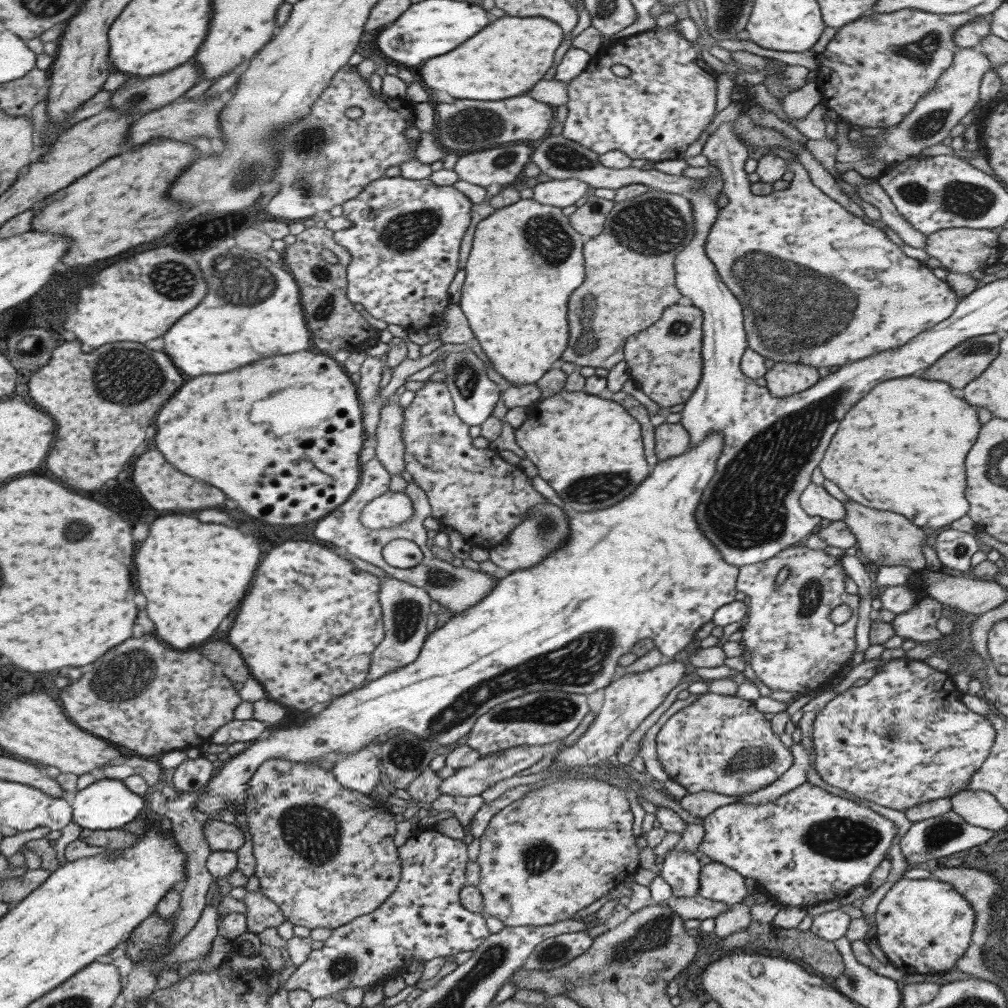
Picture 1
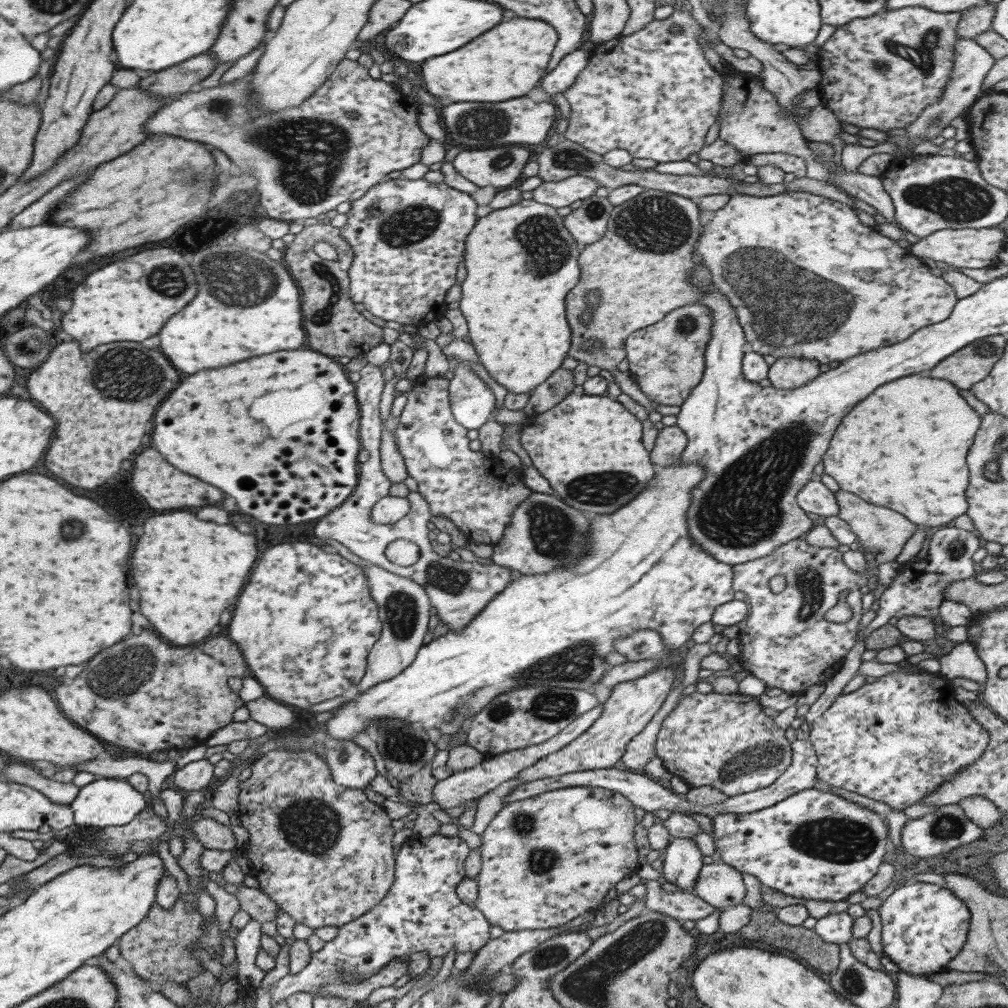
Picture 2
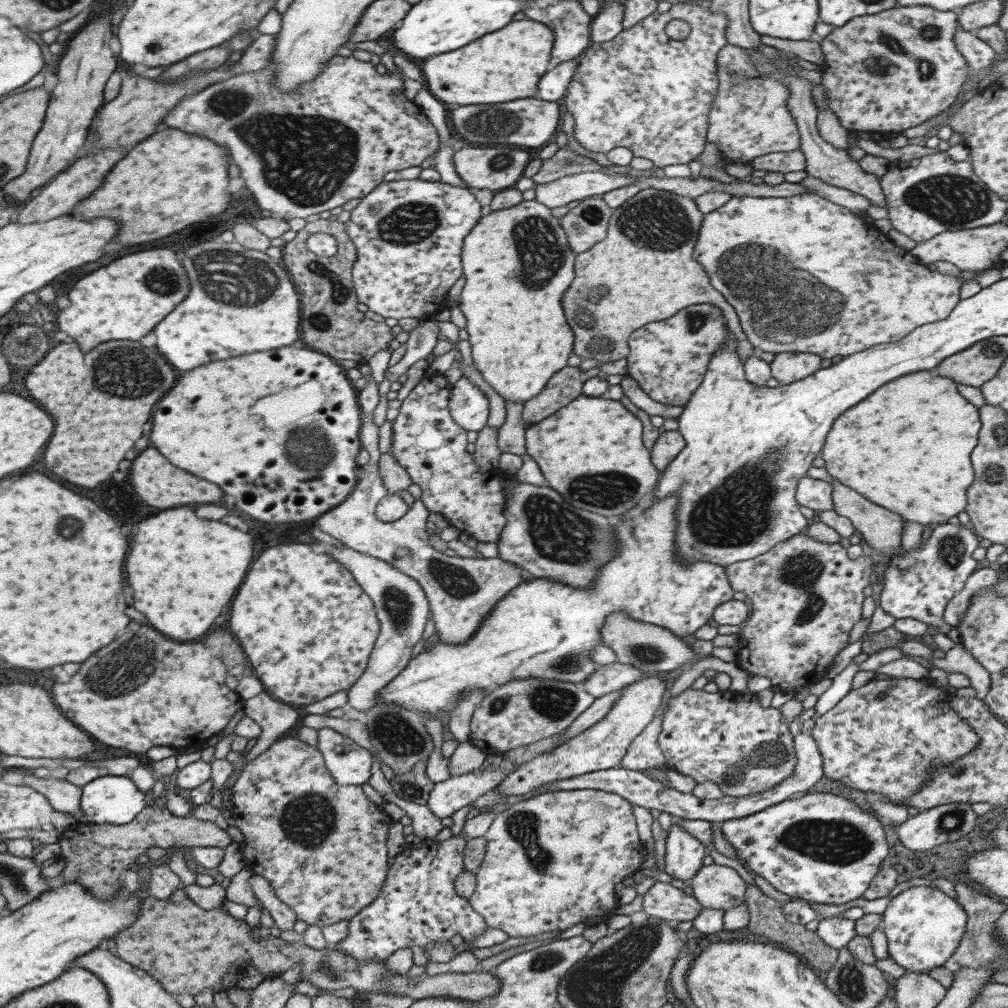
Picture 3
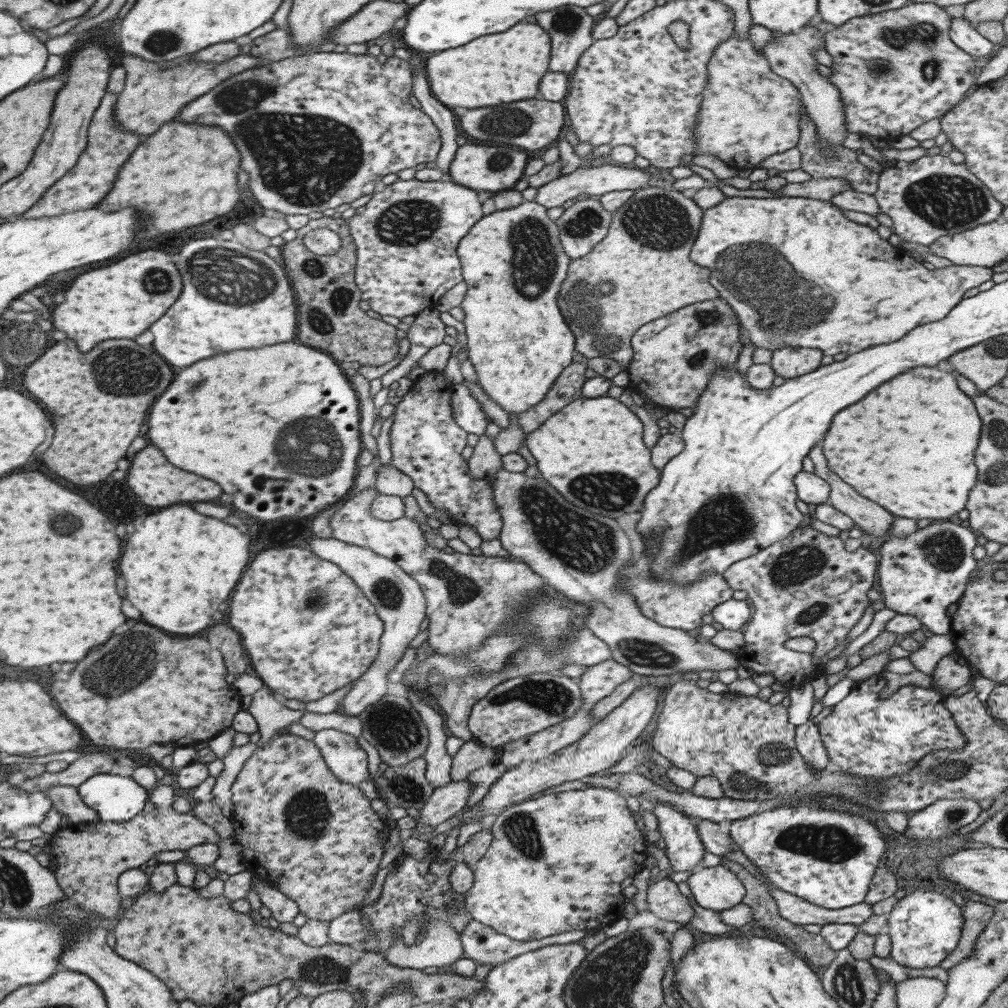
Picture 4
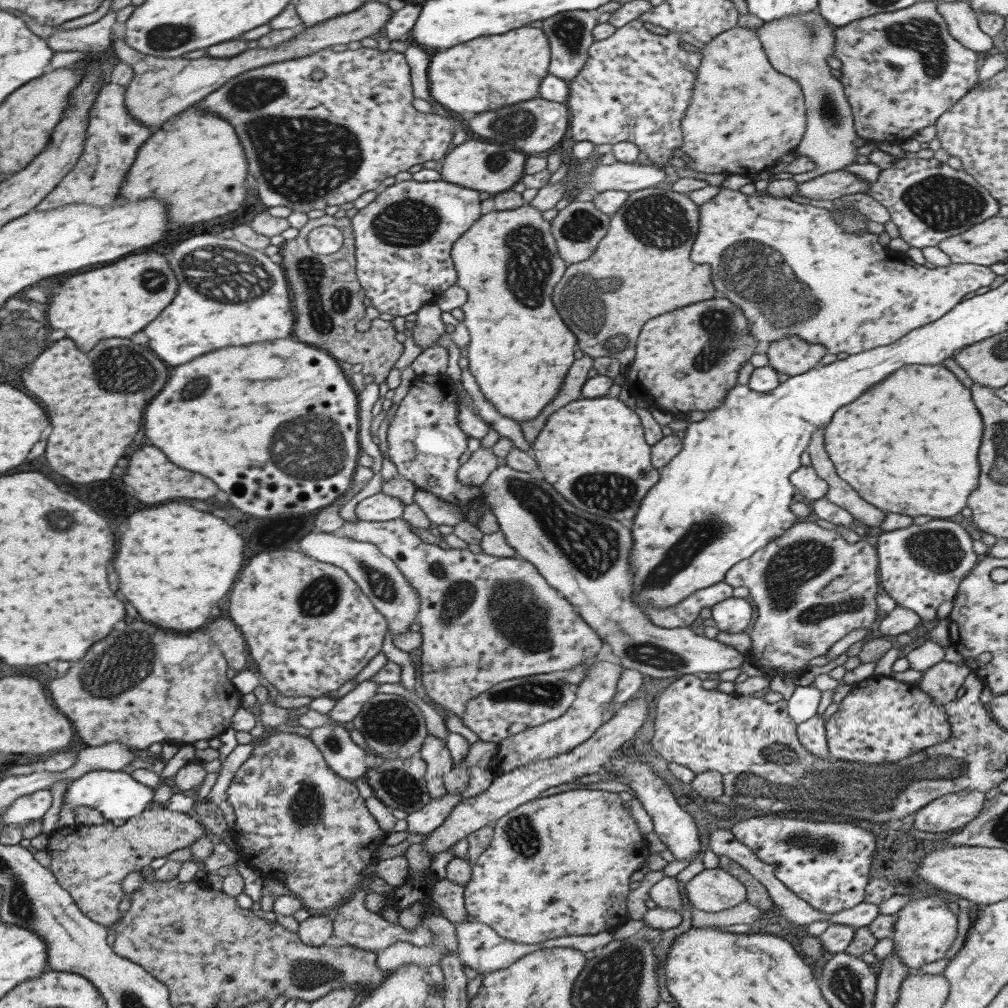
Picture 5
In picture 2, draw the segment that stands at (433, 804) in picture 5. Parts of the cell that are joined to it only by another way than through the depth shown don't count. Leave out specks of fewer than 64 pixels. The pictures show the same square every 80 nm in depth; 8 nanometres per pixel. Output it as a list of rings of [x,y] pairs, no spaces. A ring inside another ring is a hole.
[[[595,704],[591,710],[584,712],[578,716],[571,724],[565,727],[561,732],[551,737],[549,740],[538,745],[528,746],[522,749],[505,751],[496,755],[486,755],[479,764],[471,768],[452,772],[451,776],[443,780],[436,781],[432,790],[432,800],[440,805],[439,809],[447,810],[453,806],[460,805],[467,801],[479,799],[486,792],[493,790],[501,782],[516,778],[518,772],[531,764],[535,764],[536,760],[543,758],[547,754],[551,754],[560,748],[563,748],[571,739],[576,739],[600,714],[602,704]]]

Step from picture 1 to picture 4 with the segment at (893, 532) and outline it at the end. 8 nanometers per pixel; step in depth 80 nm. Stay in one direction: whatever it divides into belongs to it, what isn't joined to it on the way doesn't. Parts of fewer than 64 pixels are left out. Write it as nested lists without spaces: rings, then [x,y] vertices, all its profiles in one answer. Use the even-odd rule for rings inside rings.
[[[819,444],[808,452],[808,456],[813,463],[813,474],[830,486],[826,503],[853,521],[855,533],[866,532],[871,538],[875,536],[879,540],[887,539],[887,536],[891,535],[888,530],[894,515],[865,500],[837,476],[833,476],[833,472],[829,472],[829,468],[825,466],[825,457]]]

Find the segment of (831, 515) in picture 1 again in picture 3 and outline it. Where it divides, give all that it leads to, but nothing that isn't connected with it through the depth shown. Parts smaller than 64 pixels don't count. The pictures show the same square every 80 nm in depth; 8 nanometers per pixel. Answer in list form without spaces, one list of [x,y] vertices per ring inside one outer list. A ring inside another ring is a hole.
[[[805,475],[797,481],[795,501],[816,513],[829,511],[832,510],[831,489],[831,484]]]

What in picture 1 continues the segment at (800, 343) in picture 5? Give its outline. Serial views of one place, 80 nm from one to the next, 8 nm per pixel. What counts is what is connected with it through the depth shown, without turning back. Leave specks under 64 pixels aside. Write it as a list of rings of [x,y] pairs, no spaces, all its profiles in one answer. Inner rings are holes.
[[[775,363],[764,375],[765,389],[777,399],[803,392],[819,381],[817,368],[798,363]]]

